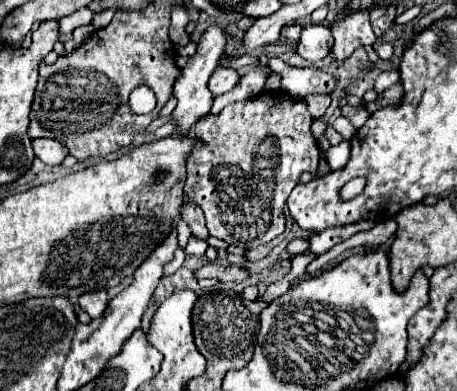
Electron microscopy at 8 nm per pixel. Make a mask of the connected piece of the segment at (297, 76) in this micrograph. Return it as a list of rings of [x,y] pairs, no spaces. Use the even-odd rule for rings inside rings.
[[[271,58],[269,68],[281,76],[281,90],[291,96],[309,96],[309,94],[327,94],[331,96],[337,80],[317,68],[293,68],[287,66],[281,58]]]

